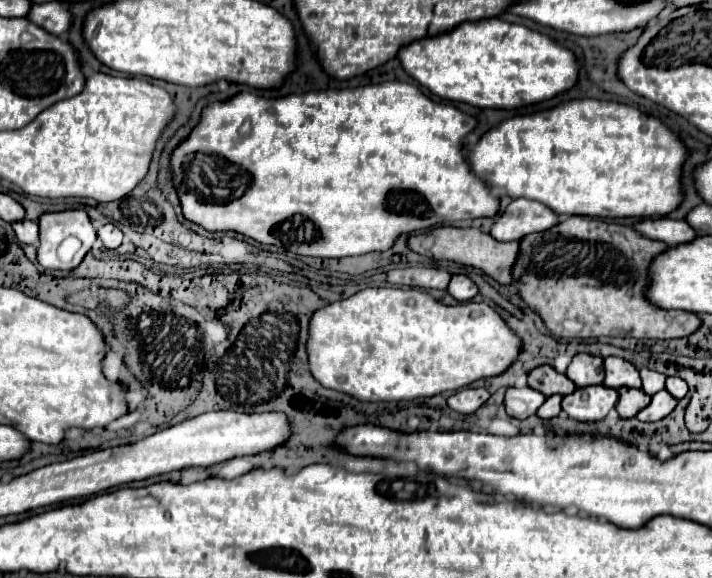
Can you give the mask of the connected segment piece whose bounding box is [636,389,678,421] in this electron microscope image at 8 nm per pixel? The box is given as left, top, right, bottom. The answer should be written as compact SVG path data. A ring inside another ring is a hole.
M662 389L660 393L652 395L652 403L648 407L644 407L636 415L636 419L640 419L640 421L660 421L660 419L664 419L666 415L670 415L674 411L676 403L678 401L666 389Z

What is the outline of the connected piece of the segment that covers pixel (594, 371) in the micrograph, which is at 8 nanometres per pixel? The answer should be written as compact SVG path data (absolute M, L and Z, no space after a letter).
M578 353L568 365L566 375L578 387L600 385L604 381L604 359L596 355L588 355L588 353Z

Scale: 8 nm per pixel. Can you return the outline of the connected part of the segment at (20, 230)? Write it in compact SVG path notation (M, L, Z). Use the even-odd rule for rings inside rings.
M24 219L24 221L12 223L12 229L14 229L18 241L22 241L26 245L34 245L34 247L38 245L38 223Z

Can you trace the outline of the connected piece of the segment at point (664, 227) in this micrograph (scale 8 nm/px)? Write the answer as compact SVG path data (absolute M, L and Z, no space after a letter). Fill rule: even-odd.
M658 217L658 219L642 219L634 223L634 229L640 235L646 235L654 241L664 241L668 245L680 245L686 241L692 241L696 233L688 227L684 221L676 221L670 217Z

